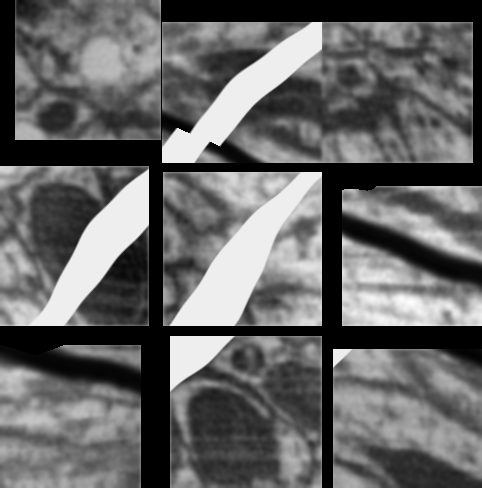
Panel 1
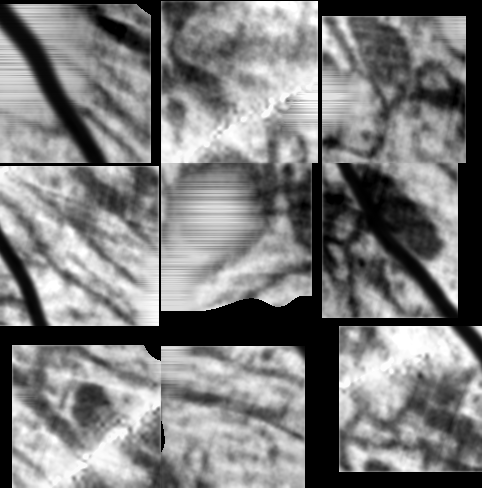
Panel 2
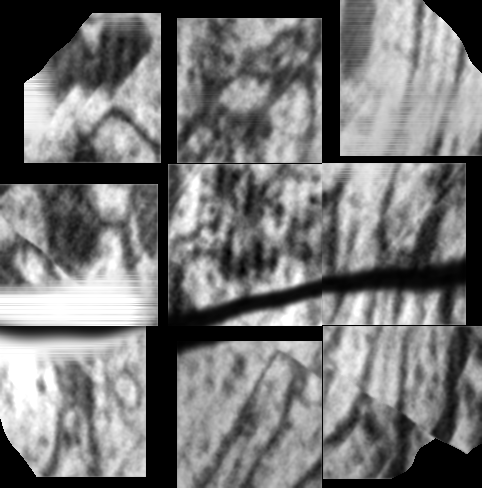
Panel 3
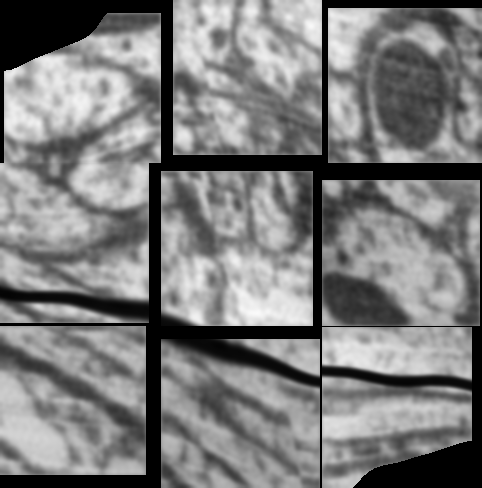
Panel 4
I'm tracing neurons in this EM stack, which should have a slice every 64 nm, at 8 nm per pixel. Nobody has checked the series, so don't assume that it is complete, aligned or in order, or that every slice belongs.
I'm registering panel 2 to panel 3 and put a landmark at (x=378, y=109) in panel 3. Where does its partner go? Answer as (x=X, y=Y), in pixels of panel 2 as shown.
(x=90, y=320)

